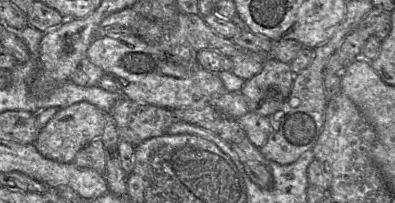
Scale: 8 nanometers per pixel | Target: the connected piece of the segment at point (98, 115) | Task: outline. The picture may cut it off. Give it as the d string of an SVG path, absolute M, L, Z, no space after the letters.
M79 102L67 108L59 109L40 131L33 144L45 158L61 163L72 163L82 148L101 137L105 123L106 113L93 104Z

